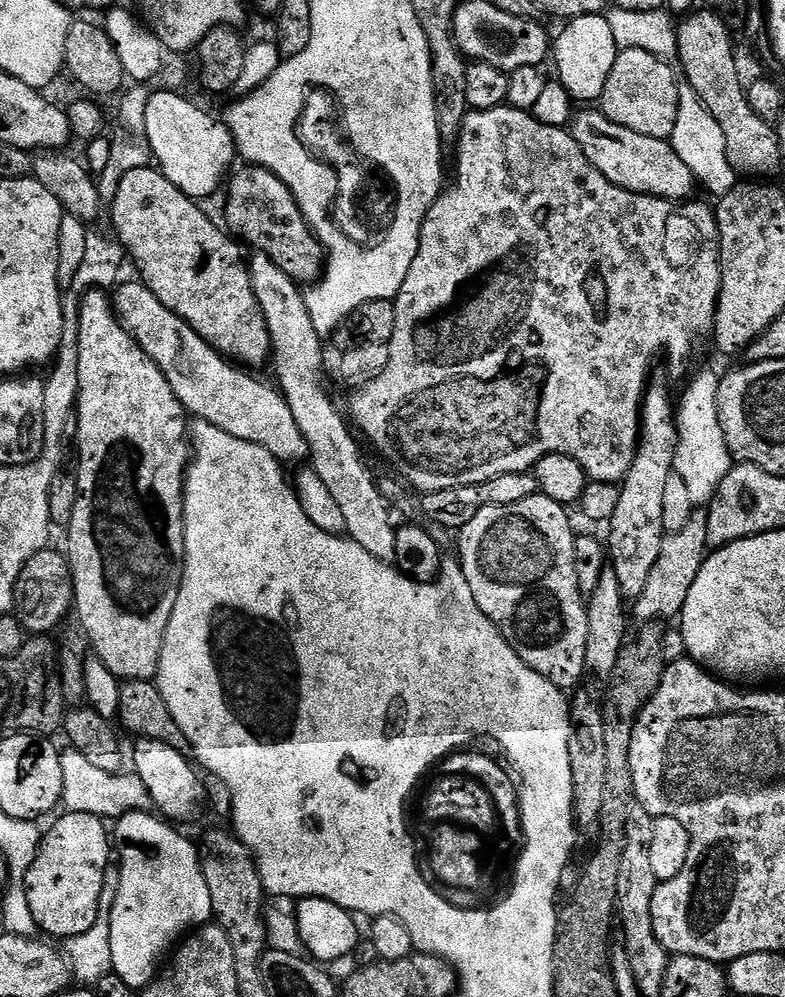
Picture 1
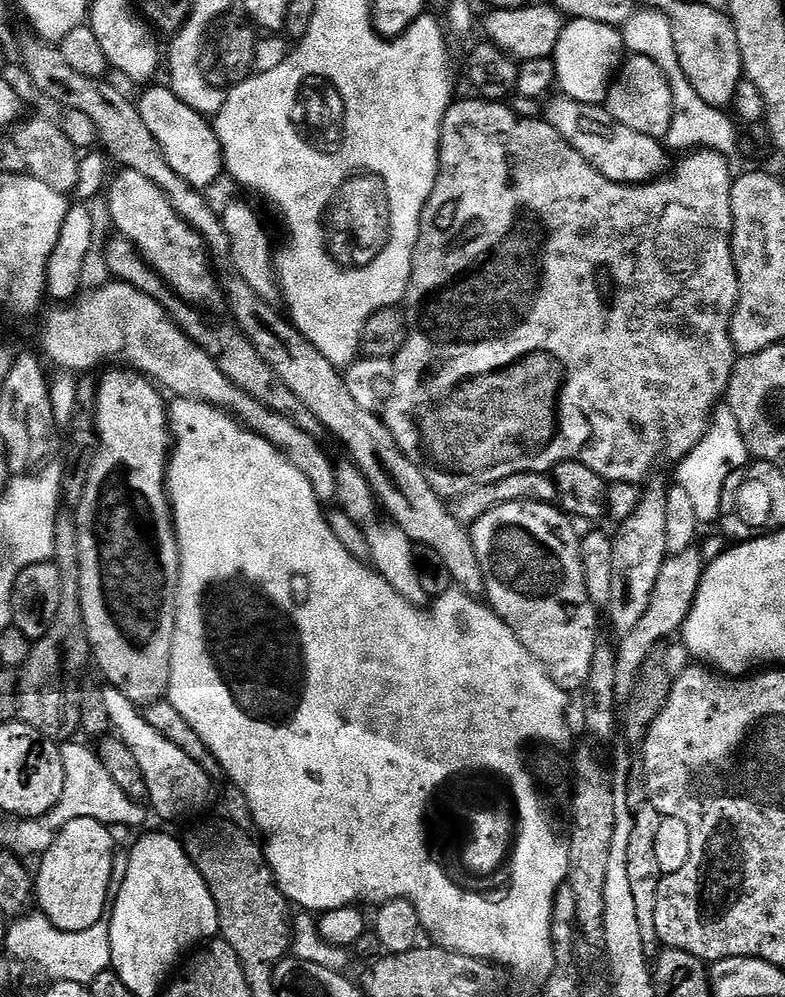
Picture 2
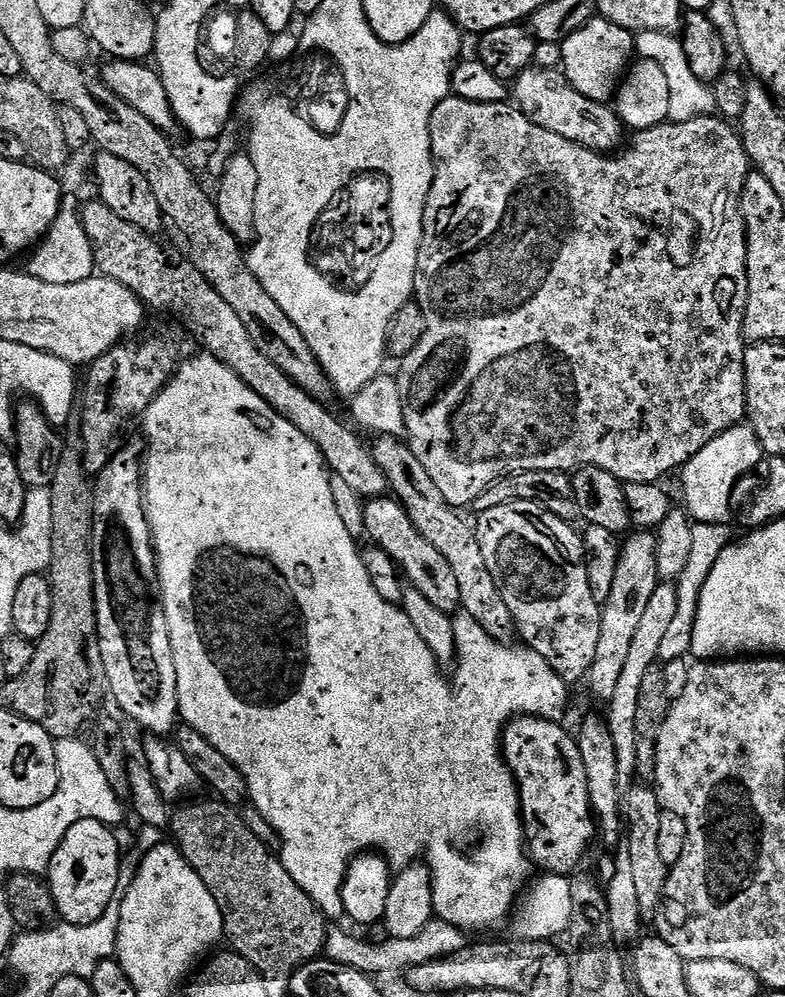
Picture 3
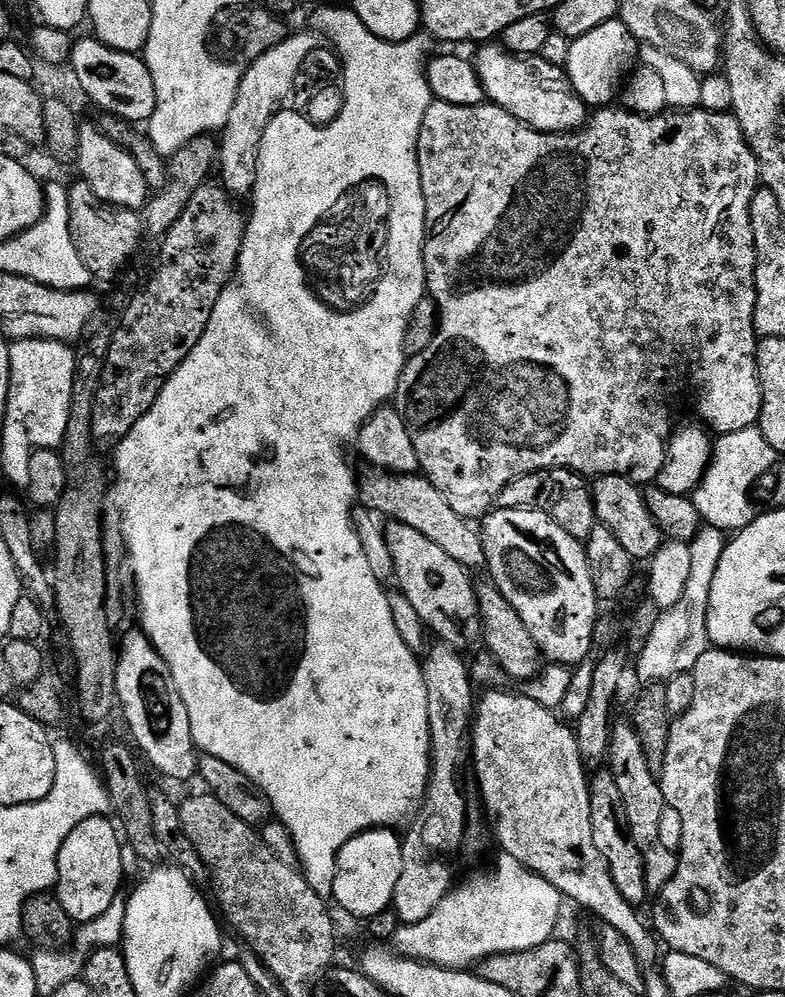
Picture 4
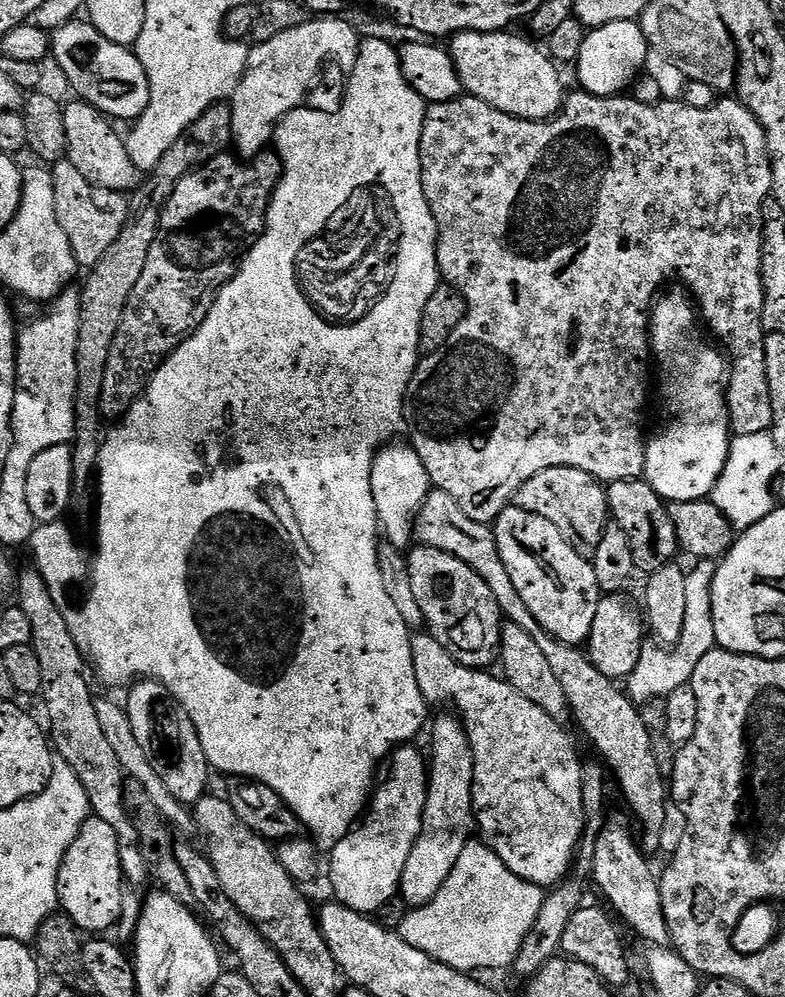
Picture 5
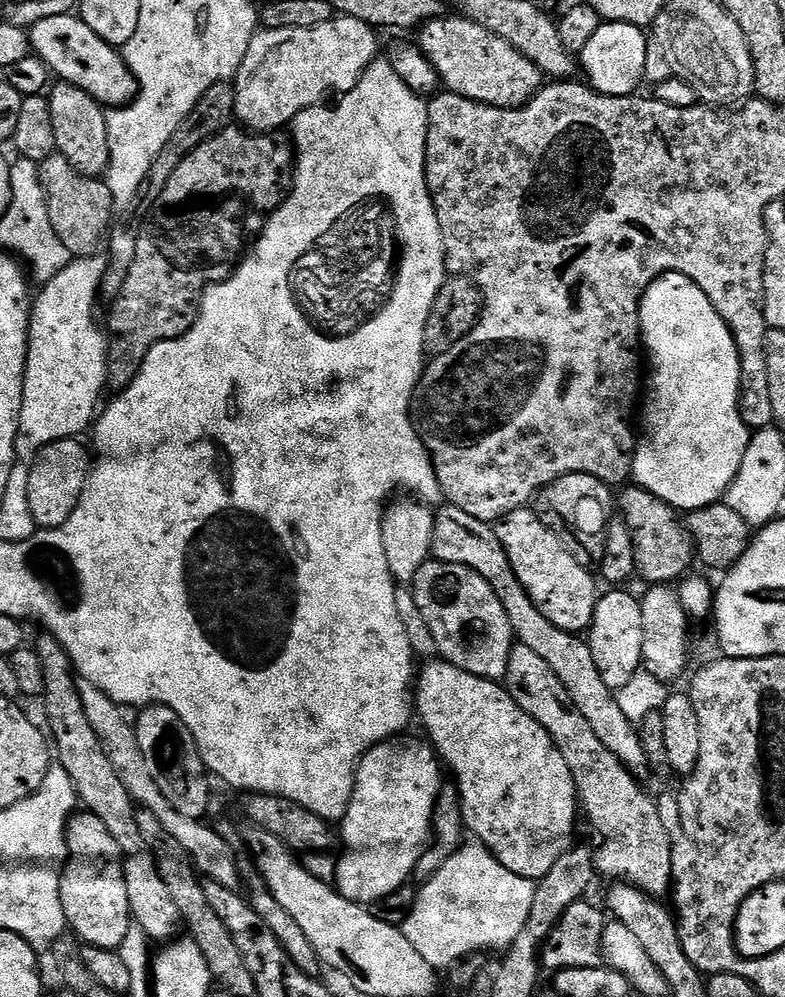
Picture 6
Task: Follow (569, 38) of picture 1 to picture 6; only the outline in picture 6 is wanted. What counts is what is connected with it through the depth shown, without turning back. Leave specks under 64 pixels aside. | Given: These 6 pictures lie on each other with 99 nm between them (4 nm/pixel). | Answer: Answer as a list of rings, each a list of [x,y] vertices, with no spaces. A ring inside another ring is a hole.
[[[601,23],[601,26],[590,38],[589,44],[578,53],[582,72],[585,72],[587,83],[604,96],[630,96],[637,91],[639,84],[645,83],[646,50],[649,37],[645,29],[633,24]]]

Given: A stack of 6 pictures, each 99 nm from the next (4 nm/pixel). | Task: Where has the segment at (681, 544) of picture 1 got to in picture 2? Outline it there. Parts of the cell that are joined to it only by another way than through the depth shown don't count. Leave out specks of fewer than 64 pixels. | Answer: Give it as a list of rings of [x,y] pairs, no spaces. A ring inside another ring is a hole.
[[[696,546],[681,552],[673,552],[665,560],[662,571],[658,574],[658,582],[654,582],[654,594],[650,594],[650,604],[646,606],[646,614],[642,614],[642,618],[635,623],[634,628],[625,636],[619,637],[615,645],[617,697],[627,698],[632,693],[632,687],[636,684],[645,662],[655,653],[652,651],[671,641],[675,637],[672,635],[675,632],[677,635],[683,629],[686,618],[694,606],[694,598],[698,594],[698,586],[704,577],[705,567],[701,549]]]

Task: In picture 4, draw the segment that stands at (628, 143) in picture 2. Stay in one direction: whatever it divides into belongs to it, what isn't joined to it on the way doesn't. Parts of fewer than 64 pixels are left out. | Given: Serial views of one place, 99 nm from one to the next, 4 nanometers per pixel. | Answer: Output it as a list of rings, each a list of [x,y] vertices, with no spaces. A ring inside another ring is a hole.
[[[488,42],[475,49],[474,65],[487,99],[514,114],[527,128],[539,132],[575,132],[584,127],[589,105],[572,89],[564,68],[546,62],[541,56],[515,56],[499,43]]]

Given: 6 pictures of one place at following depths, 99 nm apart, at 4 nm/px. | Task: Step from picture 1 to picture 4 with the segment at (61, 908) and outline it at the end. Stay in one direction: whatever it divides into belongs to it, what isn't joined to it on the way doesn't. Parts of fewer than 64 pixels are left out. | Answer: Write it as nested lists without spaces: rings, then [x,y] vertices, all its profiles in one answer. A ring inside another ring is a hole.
[[[108,816],[86,818],[70,830],[58,854],[54,895],[72,921],[85,925],[110,910],[110,902],[114,902],[114,898],[122,892],[124,852],[126,856],[121,833]]]

